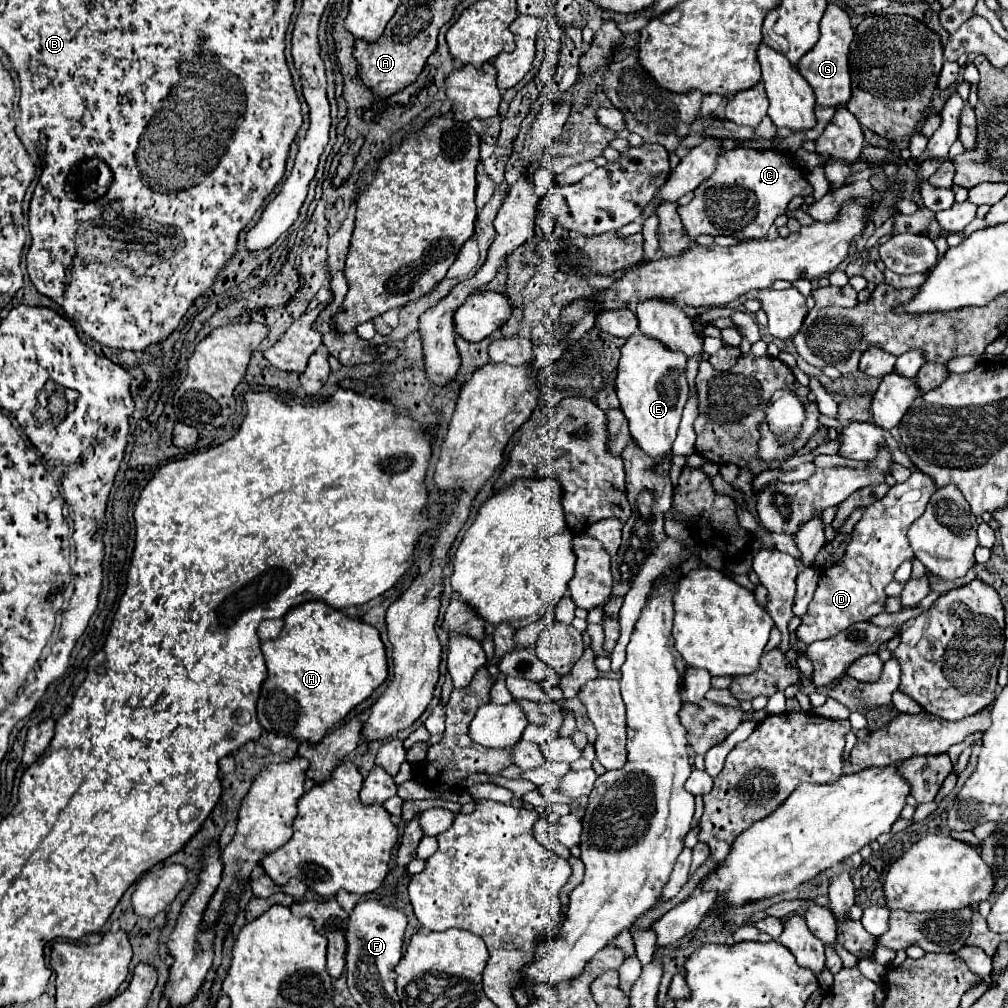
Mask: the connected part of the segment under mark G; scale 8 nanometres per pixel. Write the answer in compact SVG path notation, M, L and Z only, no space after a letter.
M830 2L826 8L826 14L820 20L818 44L812 50L808 50L798 62L798 70L806 78L806 82L812 86L818 106L838 106L850 100L848 50L850 50L852 38L854 38L854 30L850 26L850 16L840 6Z

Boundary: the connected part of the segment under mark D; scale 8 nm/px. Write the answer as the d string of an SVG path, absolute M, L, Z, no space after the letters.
M914 470L906 482L894 484L884 498L866 508L864 516L852 530L852 542L846 546L844 558L820 574L814 598L796 630L800 642L812 644L816 640L828 640L846 630L850 624L870 620L872 616L884 612L888 600L884 588L894 580L896 568L904 560L914 558L906 532L910 524L924 512L934 492L934 482L920 470Z

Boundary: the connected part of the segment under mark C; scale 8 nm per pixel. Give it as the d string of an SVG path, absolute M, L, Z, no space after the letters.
M732 148L718 158L716 172L710 180L702 182L694 190L694 198L686 206L678 206L682 226L696 242L698 236L736 236L740 240L766 238L768 228L776 216L786 212L788 202L794 196L810 196L812 184L804 178L804 172L792 166L792 156L780 150L746 150Z

